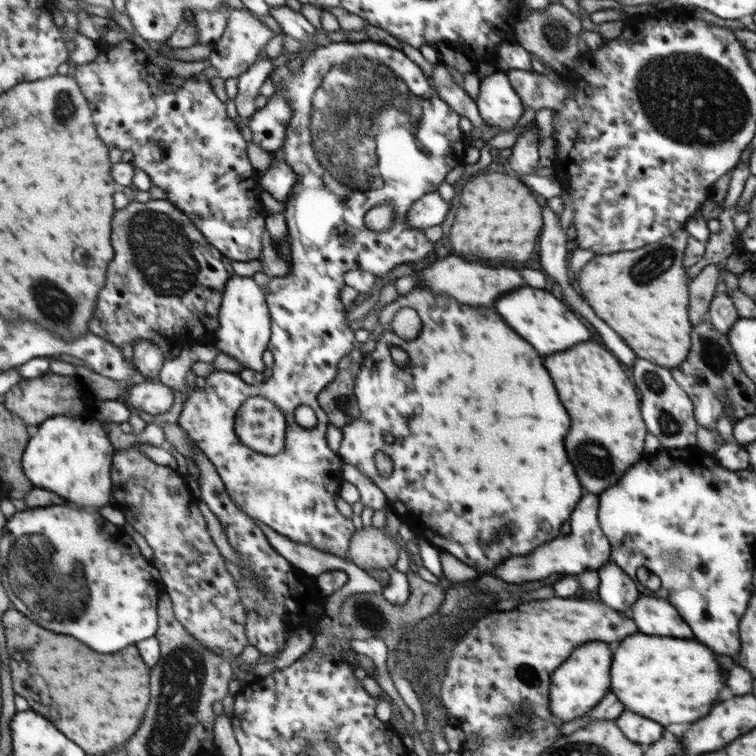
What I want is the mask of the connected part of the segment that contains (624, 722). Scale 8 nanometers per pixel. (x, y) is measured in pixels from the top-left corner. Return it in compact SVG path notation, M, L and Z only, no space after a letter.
M626 710L615 720L622 733L632 742L640 743L642 747L651 745L662 738L664 728L650 718L642 718L640 714L632 714Z

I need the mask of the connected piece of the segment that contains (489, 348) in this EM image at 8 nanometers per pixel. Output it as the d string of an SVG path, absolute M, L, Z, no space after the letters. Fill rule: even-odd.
M413 286L408 293L382 307L378 313L378 321L386 329L378 337L374 351L363 355L360 373L354 383L354 393L356 394L356 404L360 408L360 416L341 428L343 437L337 454L344 465L356 466L362 474L366 474L367 478L374 482L374 486L382 491L386 498L387 509L393 512L401 523L408 526L415 537L421 537L439 551L452 554L463 564L476 569L480 574L492 571L496 564L503 562L506 558L525 556L528 552L531 553L532 550L539 548L540 545L546 545L550 540L559 537L560 527L570 518L572 511L581 499L584 488L580 486L576 472L566 456L566 448L564 448L564 436L570 430L570 416L564 410L564 404L558 400L554 382L552 382L550 374L546 372L538 352L524 338L520 338L502 320L502 316L498 312L494 312L492 308L460 306L460 302L456 301L454 297L434 293L432 289L420 289L420 287ZM402 307L413 308L421 318L420 333L414 339L402 338L389 328L394 314ZM391 346L396 346L408 353L408 364L404 368L396 366L396 362L391 356ZM384 432L394 436L393 443L384 440ZM376 452L386 452L392 458L394 472L390 474L390 478L380 478L380 474L376 472L376 466L374 466Z

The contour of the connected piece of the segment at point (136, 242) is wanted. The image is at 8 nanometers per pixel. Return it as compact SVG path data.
M166 199L131 200L112 218L112 246L114 260L108 266L106 286L98 292L89 323L92 333L115 343L120 349L126 344L134 346L142 338L158 343L164 351L171 351L177 343L216 342L222 293L226 281L235 274L232 259L208 243L184 211Z

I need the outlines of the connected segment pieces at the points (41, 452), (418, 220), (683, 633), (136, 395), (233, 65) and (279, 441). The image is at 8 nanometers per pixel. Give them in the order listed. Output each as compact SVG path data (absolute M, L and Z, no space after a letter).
M50 417L32 430L23 453L23 470L35 488L50 490L78 506L102 508L110 504L108 500L113 481L110 480L110 468L114 468L112 452L114 448L97 418Z
M438 191L430 192L416 200L410 210L406 212L408 227L420 227L422 229L441 225L450 212L450 204L442 198Z
M640 596L629 615L644 634L696 639L676 608L662 598Z
M142 381L128 384L125 404L132 410L140 410L151 415L164 414L174 406L174 391L162 381Z
M230 9L227 25L218 41L213 45L213 54L209 59L211 66L218 69L218 75L225 81L239 78L248 68L260 60L258 55L276 34L264 22L248 9Z
M261 396L248 397L236 411L235 430L240 442L254 452L274 456L284 450L286 417L284 413Z

